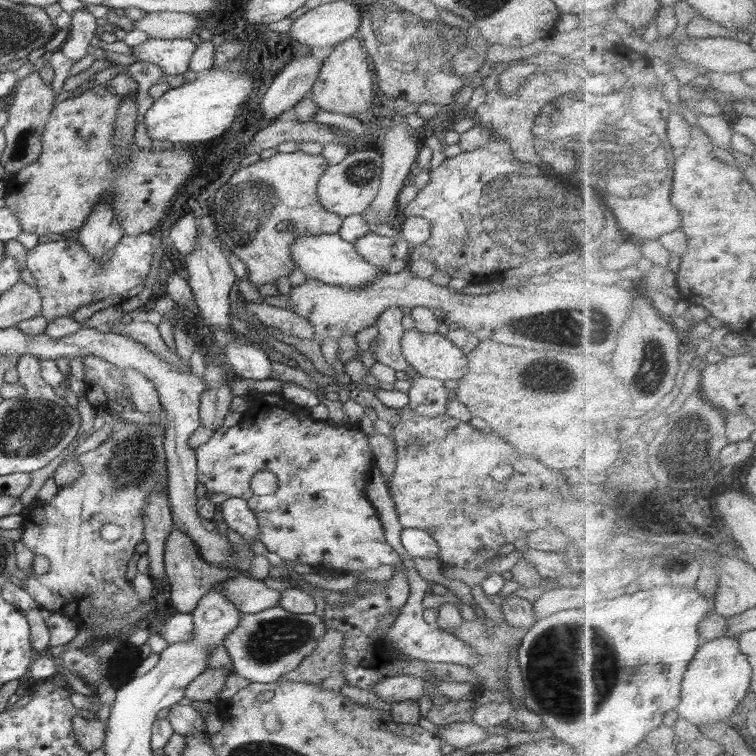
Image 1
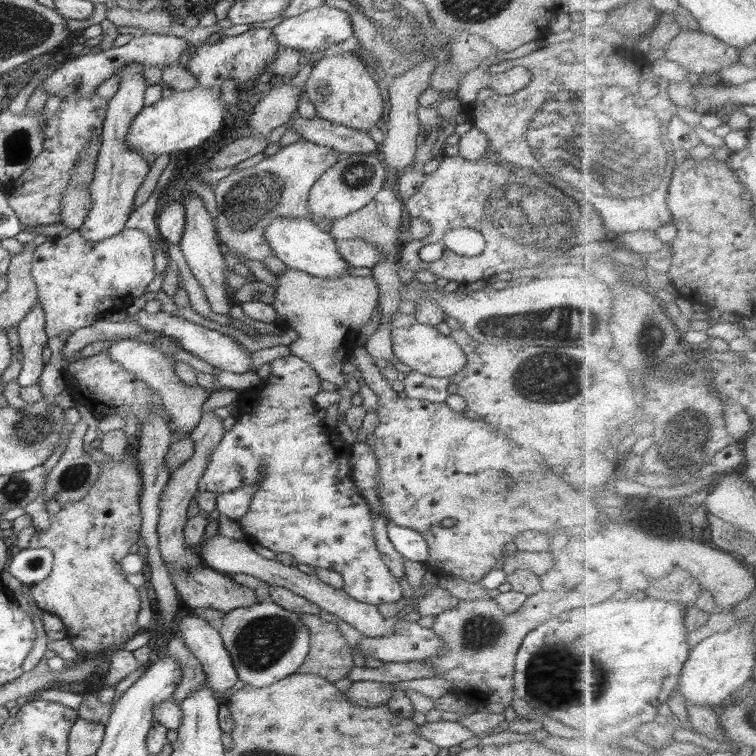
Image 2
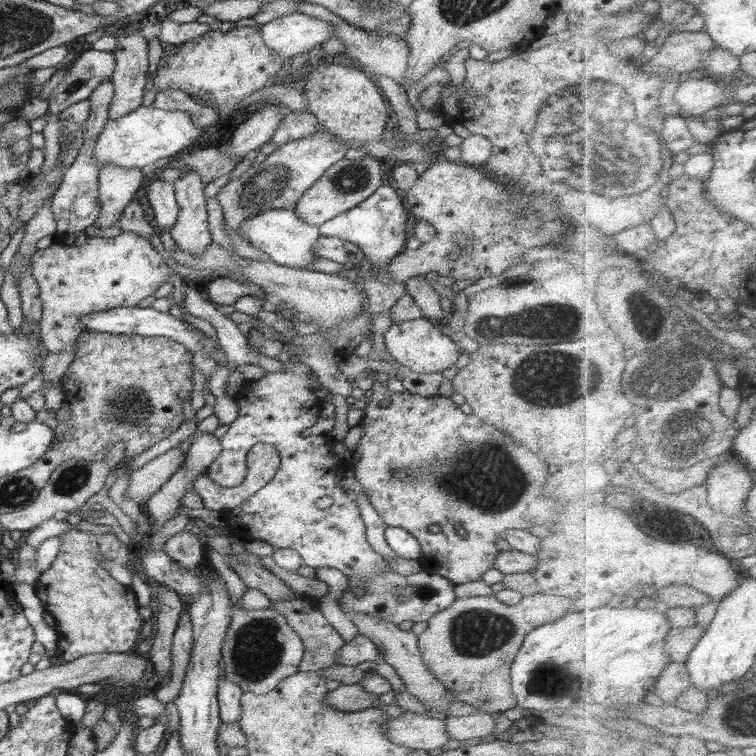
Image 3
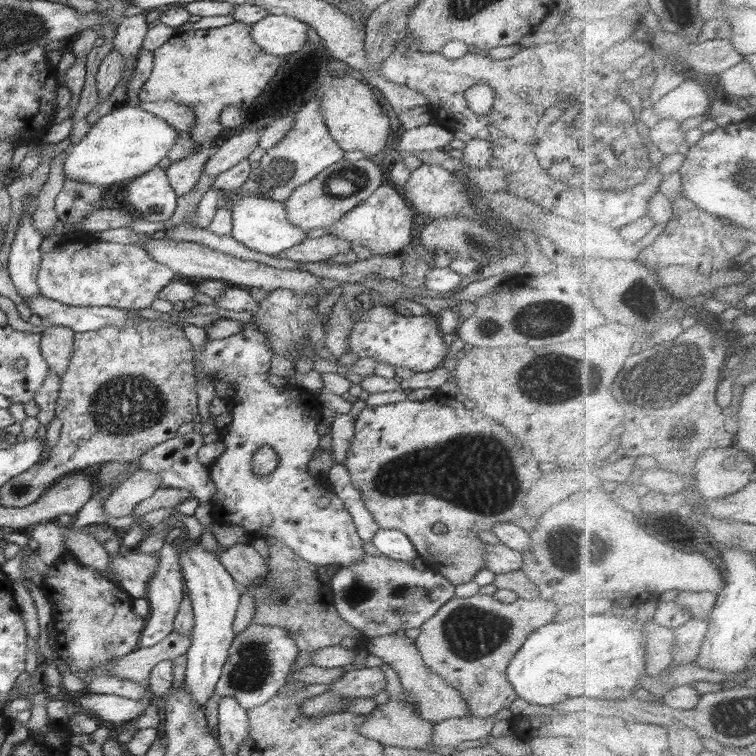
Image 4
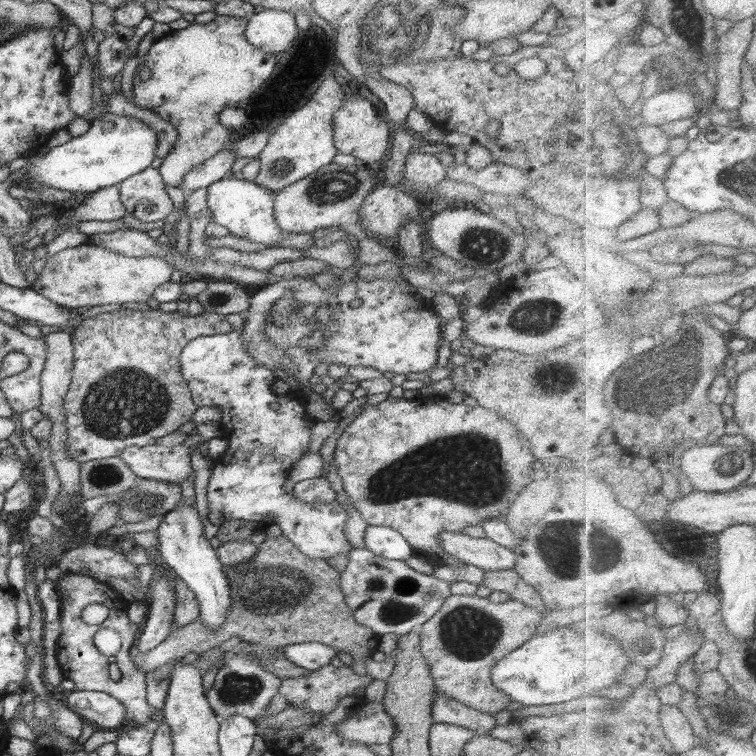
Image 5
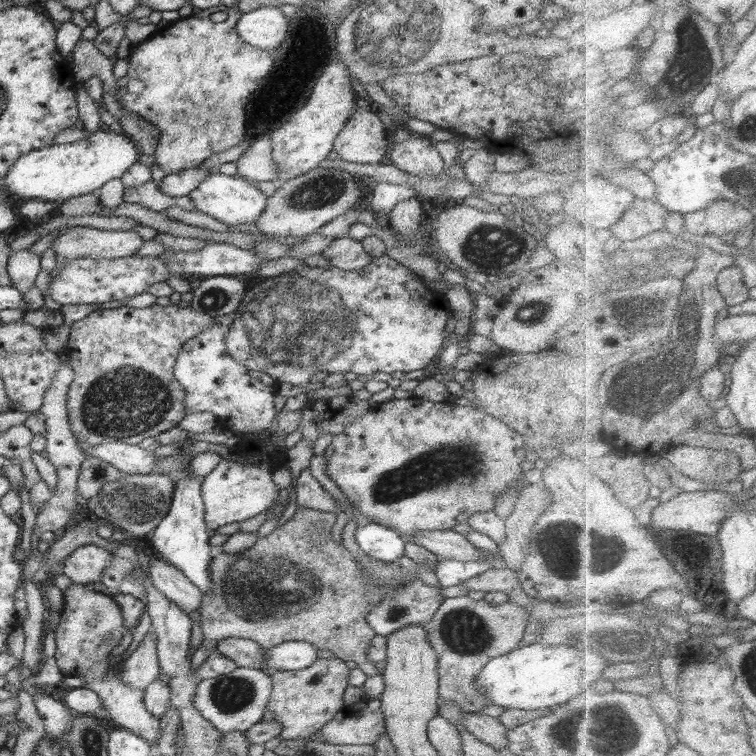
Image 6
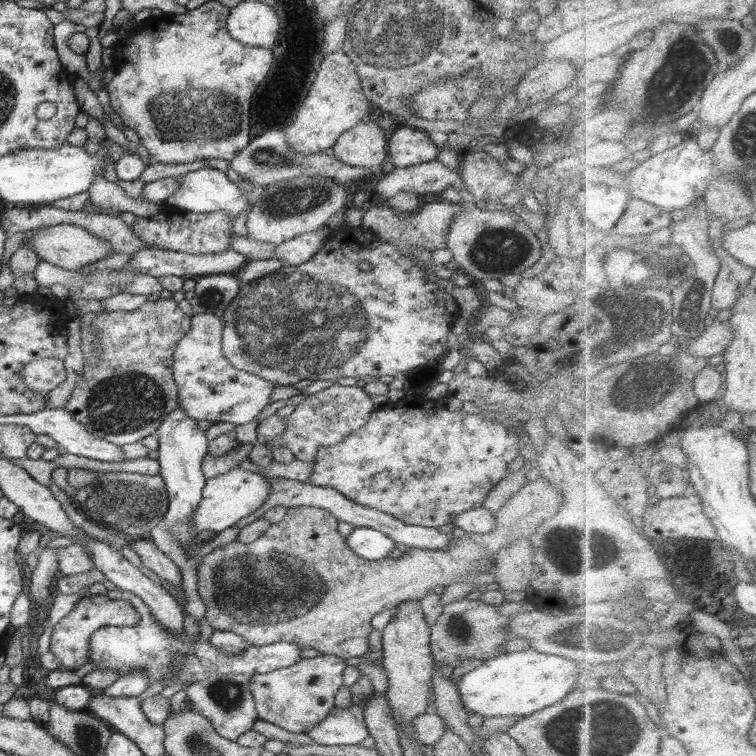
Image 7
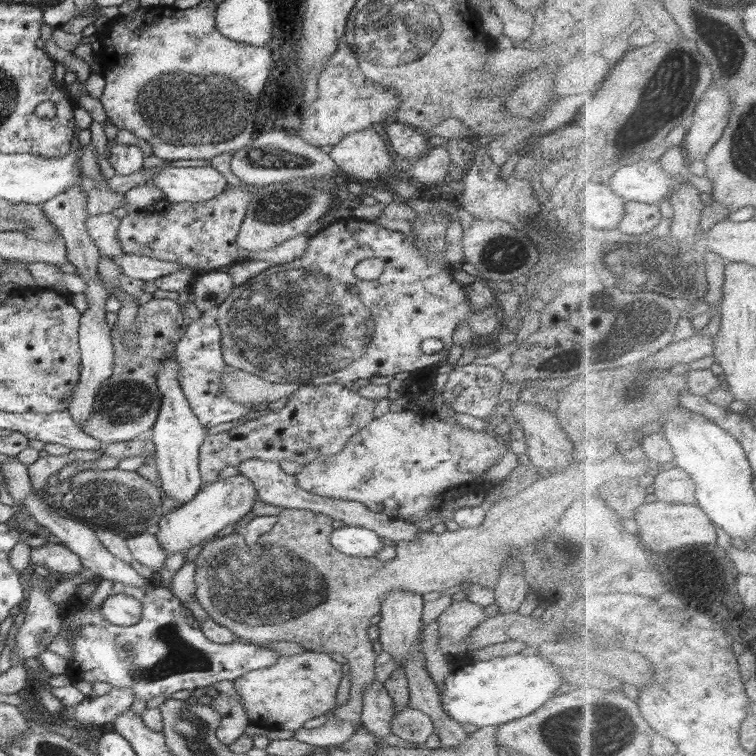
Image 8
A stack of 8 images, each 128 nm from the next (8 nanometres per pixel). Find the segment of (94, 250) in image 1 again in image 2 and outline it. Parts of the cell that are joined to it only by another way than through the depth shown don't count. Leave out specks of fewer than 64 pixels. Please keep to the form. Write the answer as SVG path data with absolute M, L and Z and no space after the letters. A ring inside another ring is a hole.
M128 64L126 70L119 77L117 93L109 98L106 105L106 116L103 120L100 150L96 159L96 166L92 182L89 186L92 207L86 220L78 232L92 242L100 242L105 238L112 238L124 230L124 224L133 211L136 191L151 166L144 155L129 148L125 142L127 130L134 117L144 108L144 91L147 88L146 79L142 75L144 65Z

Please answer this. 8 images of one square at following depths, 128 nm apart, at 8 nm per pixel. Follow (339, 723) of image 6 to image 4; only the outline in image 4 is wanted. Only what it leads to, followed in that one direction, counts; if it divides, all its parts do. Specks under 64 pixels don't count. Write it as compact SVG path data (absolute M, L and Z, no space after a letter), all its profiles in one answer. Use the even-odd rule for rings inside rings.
M389 700L376 707L366 715L357 730L362 736L375 740L383 746L400 746L400 748L416 748L432 750L430 737L433 733L434 722L428 722L420 717L412 703Z

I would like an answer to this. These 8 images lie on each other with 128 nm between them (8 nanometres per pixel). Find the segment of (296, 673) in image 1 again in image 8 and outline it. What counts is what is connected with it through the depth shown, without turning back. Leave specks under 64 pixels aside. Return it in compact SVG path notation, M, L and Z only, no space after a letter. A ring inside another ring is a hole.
M520 496L508 497L508 499L502 499L496 503L487 507L487 513L485 519L480 526L474 528L462 528L458 527L453 531L445 531L442 533L434 533L433 531L425 532L426 534L420 534L418 540L414 542L398 542L396 543L397 555L395 558L389 561L380 561L374 557L355 557L348 556L339 550L334 549L330 545L330 534L335 530L333 528L333 518L324 514L316 514L308 510L294 510L294 509L282 509L281 513L277 516L278 520L276 525L266 534L262 534L260 538L254 543L246 543L246 540L238 533L224 536L212 540L212 542L206 544L204 548L198 553L194 563L196 565L195 572L195 585L197 586L195 596L202 608L208 613L208 618L214 622L225 626L228 630L231 630L235 636L240 638L248 638L251 642L258 644L266 644L268 642L274 642L275 640L282 640L282 642L296 642L300 646L303 646L308 651L321 652L330 654L331 652L338 652L342 654L350 665L351 676L351 689L349 692L350 698L347 704L338 705L332 716L335 716L338 720L349 720L350 722L361 722L361 710L363 707L362 690L368 688L368 684L375 679L375 660L377 659L377 646L375 646L368 637L368 628L370 628L370 618L376 616L379 613L381 602L386 598L387 592L392 589L407 590L413 593L421 595L427 592L442 592L452 586L462 584L463 582L471 582L472 584L481 585L483 587L493 589L498 582L501 569L504 560L508 556L514 555L514 542L522 542L522 538L530 538L530 534L534 534L534 522L532 522L532 514L526 506L526 502L520 498Z

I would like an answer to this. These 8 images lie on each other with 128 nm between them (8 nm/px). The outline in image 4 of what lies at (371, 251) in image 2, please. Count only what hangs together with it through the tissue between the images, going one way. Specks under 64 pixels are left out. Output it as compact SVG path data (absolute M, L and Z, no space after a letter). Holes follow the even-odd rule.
M334 235L321 236L320 238L306 237L302 242L288 247L288 250L275 254L275 257L294 260L294 262L315 263L326 261L336 254L347 253L351 250L350 245L350 241Z

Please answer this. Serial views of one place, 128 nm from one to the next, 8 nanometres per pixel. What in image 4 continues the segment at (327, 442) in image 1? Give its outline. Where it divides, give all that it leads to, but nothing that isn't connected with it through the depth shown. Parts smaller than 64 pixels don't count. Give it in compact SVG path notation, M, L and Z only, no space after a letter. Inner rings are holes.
M253 321L243 322L243 325L242 332L225 339L206 339L199 351L194 350L195 370L209 372L207 378L214 382L215 388L218 382L233 384L234 398L227 404L227 409L240 406L240 418L232 418L232 422L228 424L228 434L220 438L225 446L224 453L208 466L215 486L212 498L213 522L218 525L238 524L253 538L273 537L288 549L292 549L300 558L318 566L338 568L350 566L366 555L364 542L357 533L352 515L346 510L342 500L333 496L325 477L310 475L306 471L308 462L319 449L321 437L317 434L317 426L321 423L322 405L316 400L314 393L307 389L289 384L278 388L266 380L273 352L266 336L257 329ZM262 446L274 449L278 455L278 466L268 476L256 476L252 472L252 457ZM322 496L328 496L330 500L329 506L323 509L319 508L317 503Z

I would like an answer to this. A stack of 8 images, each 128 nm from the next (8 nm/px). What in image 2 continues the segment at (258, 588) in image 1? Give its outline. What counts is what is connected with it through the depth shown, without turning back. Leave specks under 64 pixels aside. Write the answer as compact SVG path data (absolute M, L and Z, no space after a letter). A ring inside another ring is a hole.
M166 564L171 581L180 594L182 604L189 607L192 611L196 608L210 608L215 612L226 613L233 608L250 606L257 602L257 594L254 589L237 585L228 573L218 572L213 568L206 567L204 564L189 571L175 571L172 565Z

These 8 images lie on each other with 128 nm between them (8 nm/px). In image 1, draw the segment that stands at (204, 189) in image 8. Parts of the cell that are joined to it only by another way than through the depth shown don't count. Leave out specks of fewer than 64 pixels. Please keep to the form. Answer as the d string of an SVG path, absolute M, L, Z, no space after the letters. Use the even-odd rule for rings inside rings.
M336 234L300 235L290 245L291 257L308 279L326 284L355 289L372 282L378 275L386 273L382 266L368 264L355 251L354 245Z

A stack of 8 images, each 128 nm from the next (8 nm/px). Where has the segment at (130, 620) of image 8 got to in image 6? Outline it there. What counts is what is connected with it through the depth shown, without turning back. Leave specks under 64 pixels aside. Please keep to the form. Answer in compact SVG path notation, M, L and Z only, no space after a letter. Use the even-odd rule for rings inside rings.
M73 582L63 592L63 609L52 632L55 640L54 658L63 676L82 677L85 687L98 694L108 718L107 722L112 720L114 724L119 724L118 728L133 732L154 746L163 731L160 719L146 710L143 703L144 690L122 683L120 668L114 659L107 659L126 632L123 624L123 612L112 596L88 591L84 589L84 584ZM103 636L109 636L110 644L105 644ZM112 665L115 665L114 668Z

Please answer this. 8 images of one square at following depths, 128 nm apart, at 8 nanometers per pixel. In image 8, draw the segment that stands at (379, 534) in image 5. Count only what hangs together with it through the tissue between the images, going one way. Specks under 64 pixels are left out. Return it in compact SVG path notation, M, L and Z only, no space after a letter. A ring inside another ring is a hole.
M349 525L335 529L330 534L330 545L348 556L355 557L374 557L385 546L382 538L373 530Z

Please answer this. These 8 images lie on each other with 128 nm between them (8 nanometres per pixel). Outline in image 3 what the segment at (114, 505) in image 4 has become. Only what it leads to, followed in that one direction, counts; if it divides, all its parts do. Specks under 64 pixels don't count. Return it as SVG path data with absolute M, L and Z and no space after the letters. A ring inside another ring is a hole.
M176 448L168 450L130 474L130 482L125 495L143 507L168 479L176 475L184 462L183 450Z

